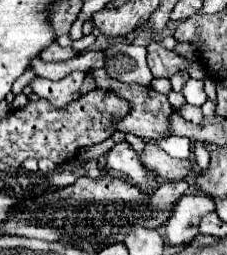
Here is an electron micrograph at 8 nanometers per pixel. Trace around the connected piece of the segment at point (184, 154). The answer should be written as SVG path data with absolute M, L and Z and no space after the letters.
M170 136L161 140L142 139L145 144L155 144L170 156L188 159L190 156L191 141L186 137Z

